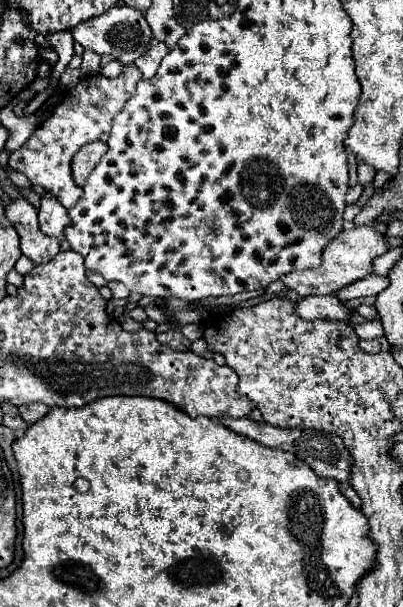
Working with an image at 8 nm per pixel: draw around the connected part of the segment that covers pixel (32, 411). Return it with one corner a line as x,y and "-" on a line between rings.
32,403
28,407
20,407
20,415
24,417
26,423
36,423
38,419
42,419
48,413
48,407
44,403

